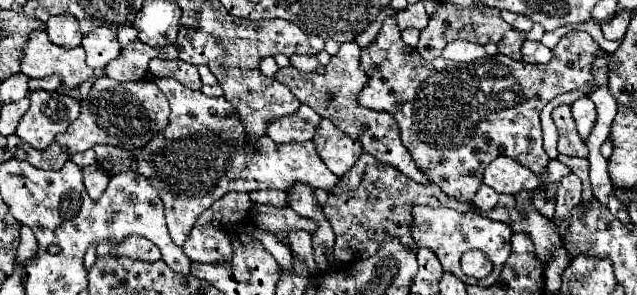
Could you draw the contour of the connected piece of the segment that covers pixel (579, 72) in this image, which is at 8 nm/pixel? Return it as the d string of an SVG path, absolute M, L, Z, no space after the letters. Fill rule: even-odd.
M388 16L376 40L362 48L360 68L366 72L368 82L358 96L358 102L372 110L390 112L398 120L402 142L416 158L418 168L422 168L428 178L450 198L456 198L458 202L472 202L478 188L482 186L484 168L500 154L520 158L520 162L524 162L524 166L528 166L530 170L542 172L548 162L548 154L542 148L542 108L558 94L572 90L592 94L598 88L592 74L592 64L602 48L588 32L572 30L564 34L552 52L554 58L548 64L526 64L522 60L516 62L504 54L484 56L476 62L466 64L446 62L444 58L436 58L434 62L430 62L424 60L416 48L410 48L402 42L396 18Z

